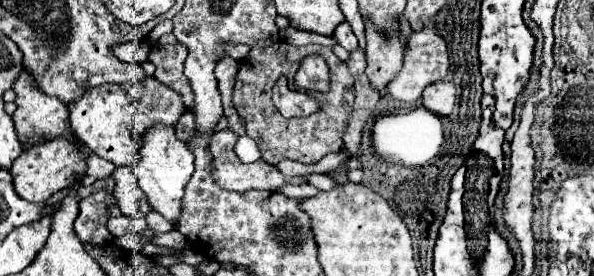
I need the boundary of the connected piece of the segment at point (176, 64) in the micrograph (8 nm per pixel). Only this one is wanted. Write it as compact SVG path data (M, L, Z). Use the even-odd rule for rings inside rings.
M167 44L167 46L153 46L149 52L149 60L155 64L155 78L169 86L171 90L179 92L185 108L195 106L195 96L191 90L189 80L183 74L183 64L187 58L187 46L183 44Z

